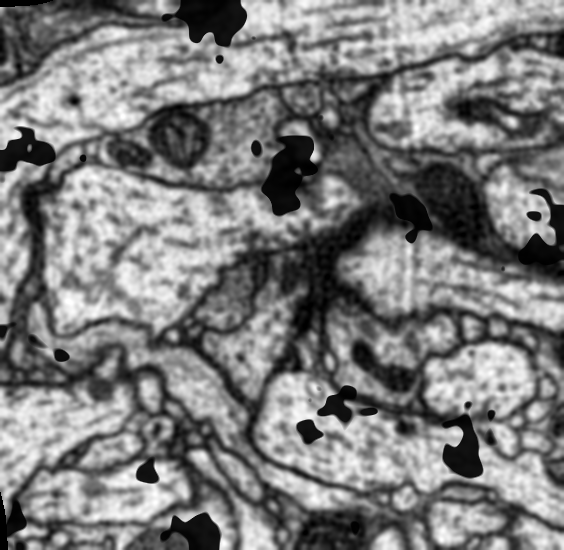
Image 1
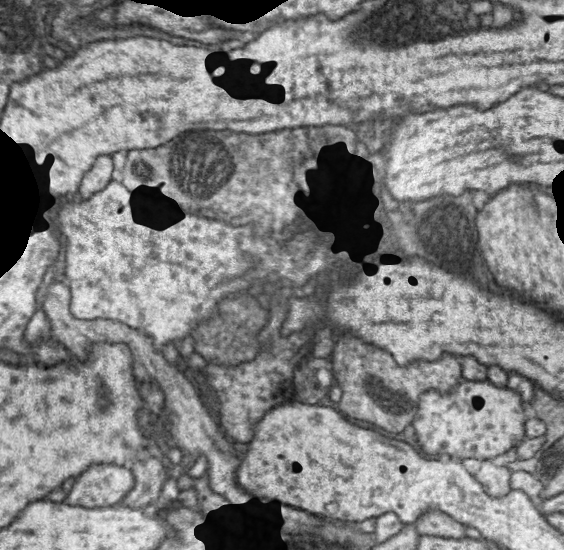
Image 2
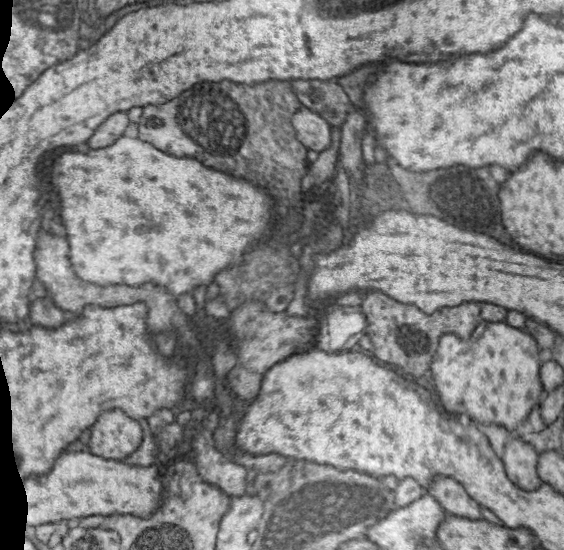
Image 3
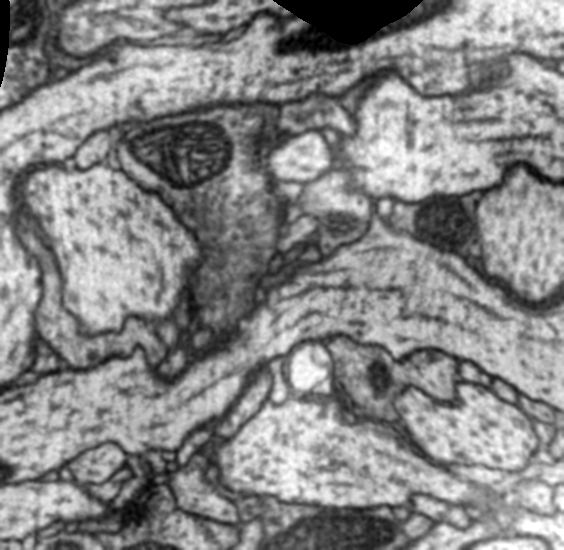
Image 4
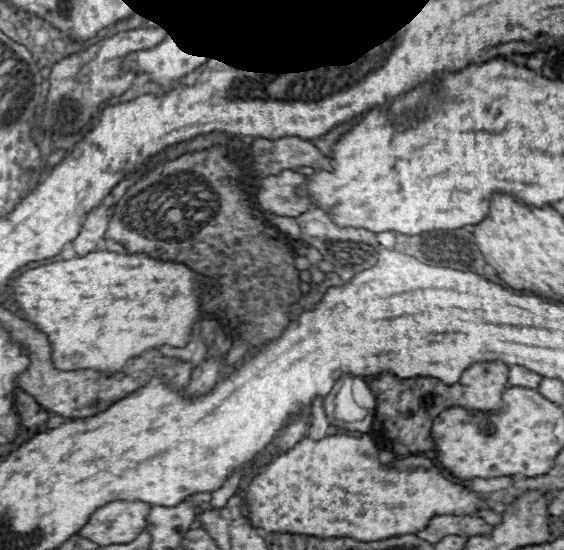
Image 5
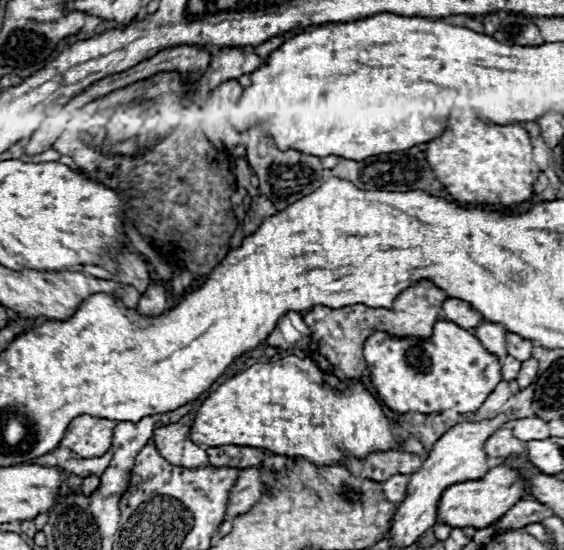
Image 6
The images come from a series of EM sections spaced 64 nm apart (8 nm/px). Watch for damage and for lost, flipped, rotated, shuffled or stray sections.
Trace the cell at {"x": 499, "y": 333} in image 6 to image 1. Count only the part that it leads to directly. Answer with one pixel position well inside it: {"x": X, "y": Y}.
{"x": 498, "y": 329}

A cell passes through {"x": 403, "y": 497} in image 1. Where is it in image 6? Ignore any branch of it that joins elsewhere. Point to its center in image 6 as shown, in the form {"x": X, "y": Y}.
{"x": 397, "y": 488}

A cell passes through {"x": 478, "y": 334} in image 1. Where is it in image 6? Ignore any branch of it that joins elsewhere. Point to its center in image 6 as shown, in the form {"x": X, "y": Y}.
{"x": 456, "y": 311}

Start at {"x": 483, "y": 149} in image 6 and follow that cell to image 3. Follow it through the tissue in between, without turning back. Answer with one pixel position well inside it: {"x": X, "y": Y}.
{"x": 551, "y": 214}

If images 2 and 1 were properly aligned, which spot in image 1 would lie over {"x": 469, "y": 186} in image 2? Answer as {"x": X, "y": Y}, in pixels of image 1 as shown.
{"x": 465, "y": 148}

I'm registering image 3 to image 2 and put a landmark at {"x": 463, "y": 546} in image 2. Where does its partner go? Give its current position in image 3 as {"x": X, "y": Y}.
{"x": 488, "y": 533}

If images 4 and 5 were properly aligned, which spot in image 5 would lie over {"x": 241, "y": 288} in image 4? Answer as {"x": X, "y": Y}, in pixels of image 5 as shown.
{"x": 277, "y": 316}

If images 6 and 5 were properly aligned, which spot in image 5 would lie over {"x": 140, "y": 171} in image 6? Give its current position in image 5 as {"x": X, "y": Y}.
{"x": 189, "y": 249}

